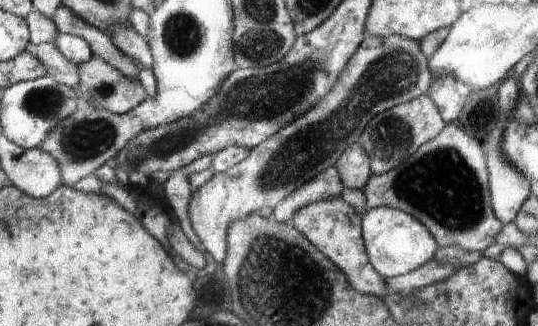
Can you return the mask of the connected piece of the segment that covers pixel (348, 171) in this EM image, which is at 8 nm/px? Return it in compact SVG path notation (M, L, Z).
M360 142L352 144L341 154L336 162L344 188L361 190L371 178L370 162Z

